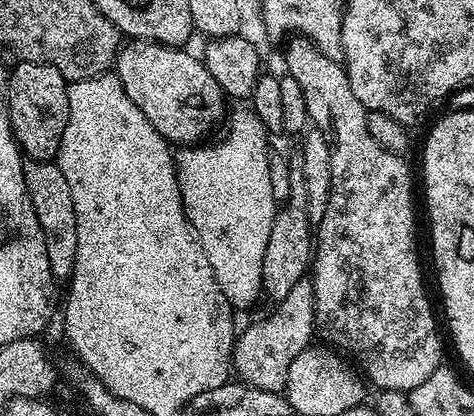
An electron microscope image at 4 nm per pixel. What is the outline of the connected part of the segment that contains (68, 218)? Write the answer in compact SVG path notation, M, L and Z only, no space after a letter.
M24 160L23 174L29 203L33 203L37 223L41 223L41 235L45 235L45 255L49 255L49 271L56 282L66 282L75 270L77 259L77 215L73 211L73 191L55 161Z

